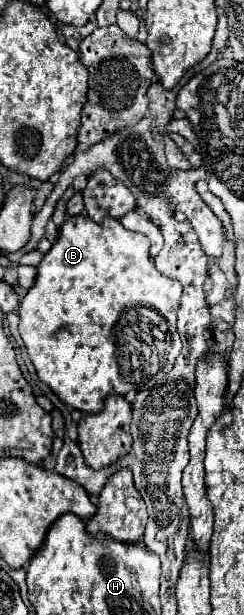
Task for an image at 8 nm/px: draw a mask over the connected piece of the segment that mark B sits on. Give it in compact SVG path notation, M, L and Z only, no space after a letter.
M76 215L76 217L68 217L64 221L64 225L58 229L58 237L56 243L52 245L52 249L42 257L42 261L36 267L36 279L34 285L28 289L28 293L20 299L20 307L18 307L18 317L20 317L20 337L28 349L30 361L36 367L38 377L60 397L60 401L72 405L74 409L86 411L86 413L98 413L104 407L104 397L108 393L116 393L116 395L126 395L128 391L140 391L144 387L150 387L156 383L156 379L164 373L168 373L180 353L180 337L176 331L176 309L178 309L178 301L180 301L180 293L182 293L182 285L178 281L172 281L164 275L160 275L154 267L154 263L150 261L148 255L150 249L150 241L134 231L128 231L120 225L118 219L108 217L102 225L96 225L90 217L86 215Z

